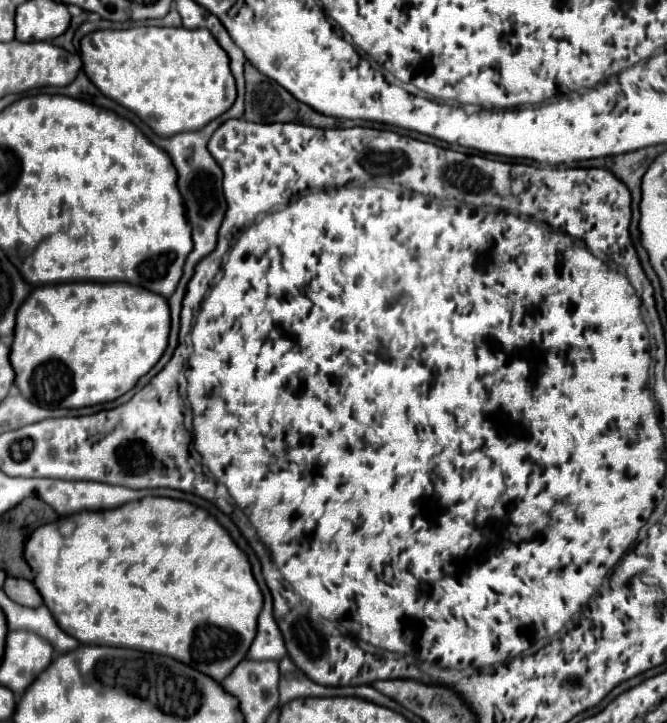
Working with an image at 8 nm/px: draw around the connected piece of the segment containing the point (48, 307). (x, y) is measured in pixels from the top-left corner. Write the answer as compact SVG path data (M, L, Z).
M69 282L33 288L19 308L11 364L21 394L37 406L83 408L111 402L129 392L163 356L169 340L171 316L167 300L129 282Z

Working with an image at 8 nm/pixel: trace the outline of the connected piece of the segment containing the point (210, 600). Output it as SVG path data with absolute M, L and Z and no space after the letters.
M147 496L143 500L123 504L115 510L63 516L57 522L45 524L31 534L31 538L25 544L25 560L35 572L35 584L39 586L39 590L43 590L43 600L47 608L51 610L51 614L55 614L55 620L59 622L59 626L67 634L77 638L81 644L99 644L99 646L128 648L145 653L161 654L161 656L171 656L179 662L187 662L189 666L195 666L195 670L203 670L203 674L209 674L211 678L221 682L247 656L247 650L251 642L255 640L255 618L259 616L259 610L263 608L263 594L261 594L257 580L253 578L249 558L233 542L229 532L207 510L197 508L189 502Z

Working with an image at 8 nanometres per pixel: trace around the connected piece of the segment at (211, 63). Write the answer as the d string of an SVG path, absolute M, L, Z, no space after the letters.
M207 28L97 30L81 40L81 54L89 80L107 98L133 110L159 136L199 130L227 112L237 98L229 56Z

